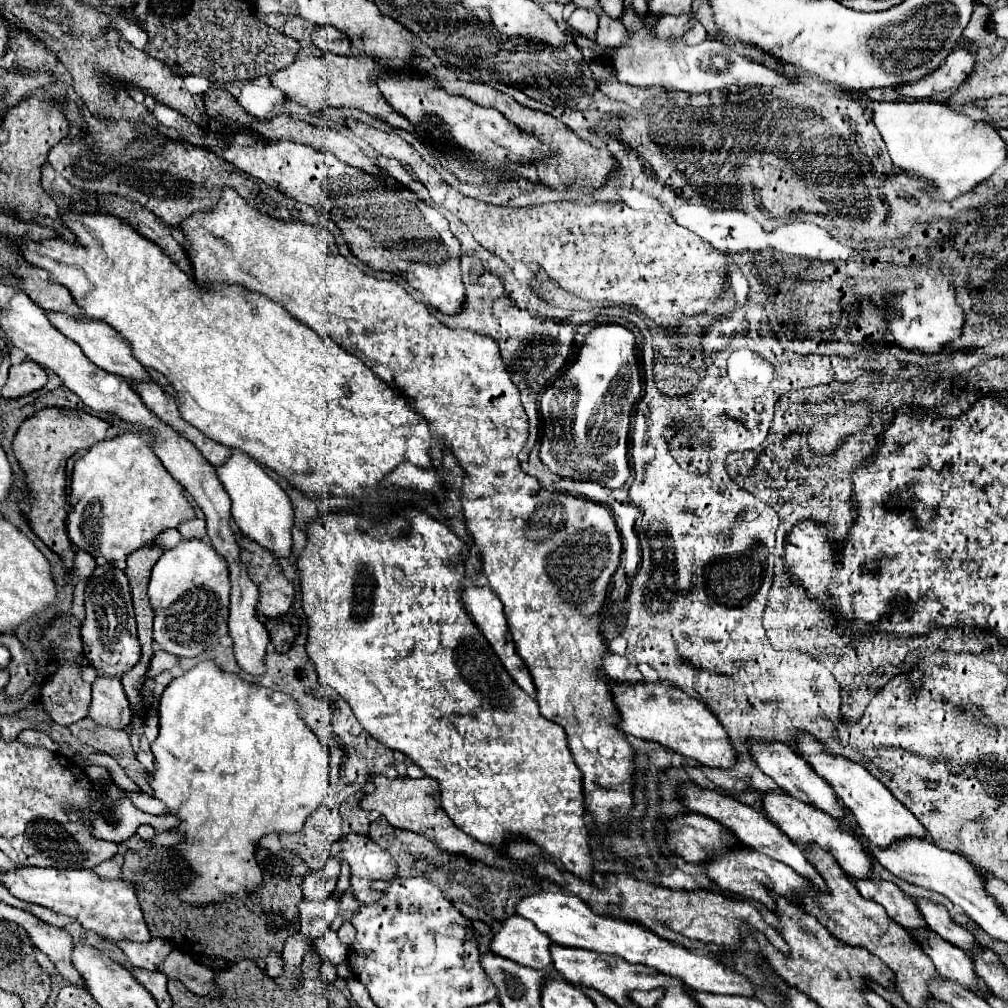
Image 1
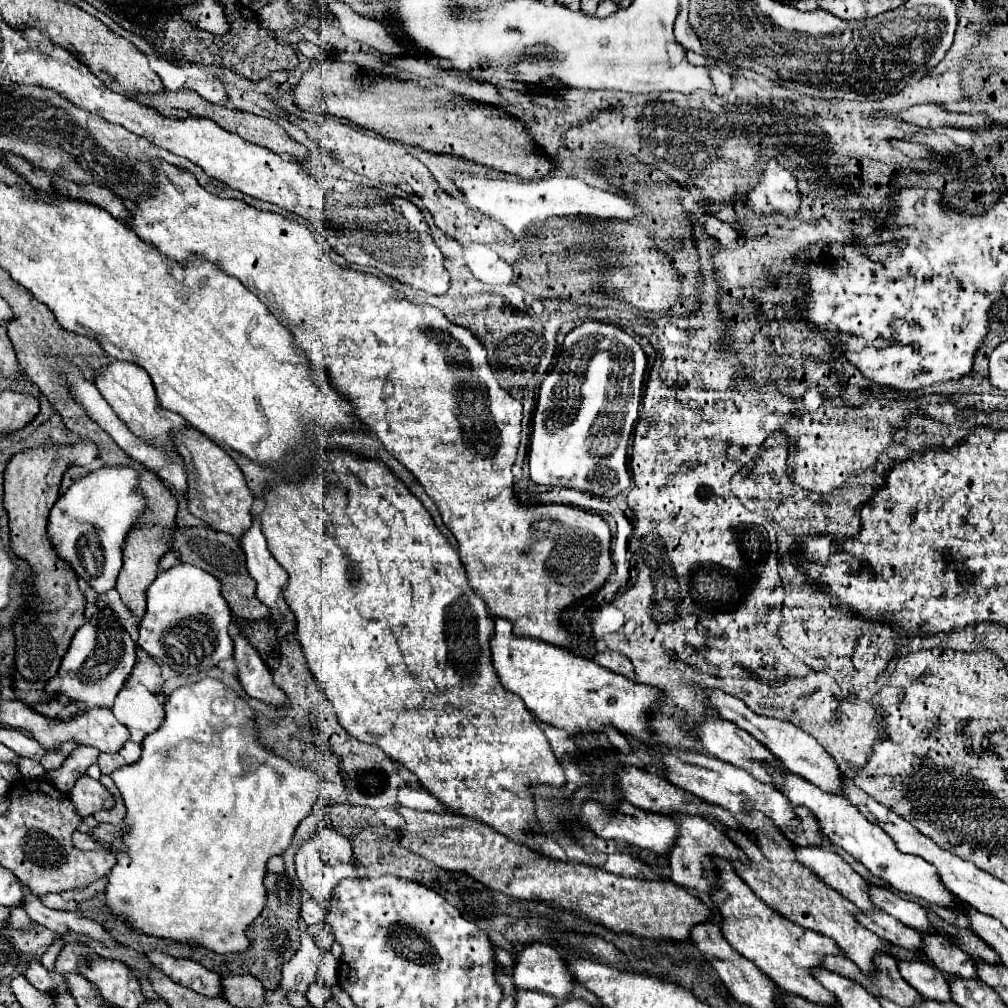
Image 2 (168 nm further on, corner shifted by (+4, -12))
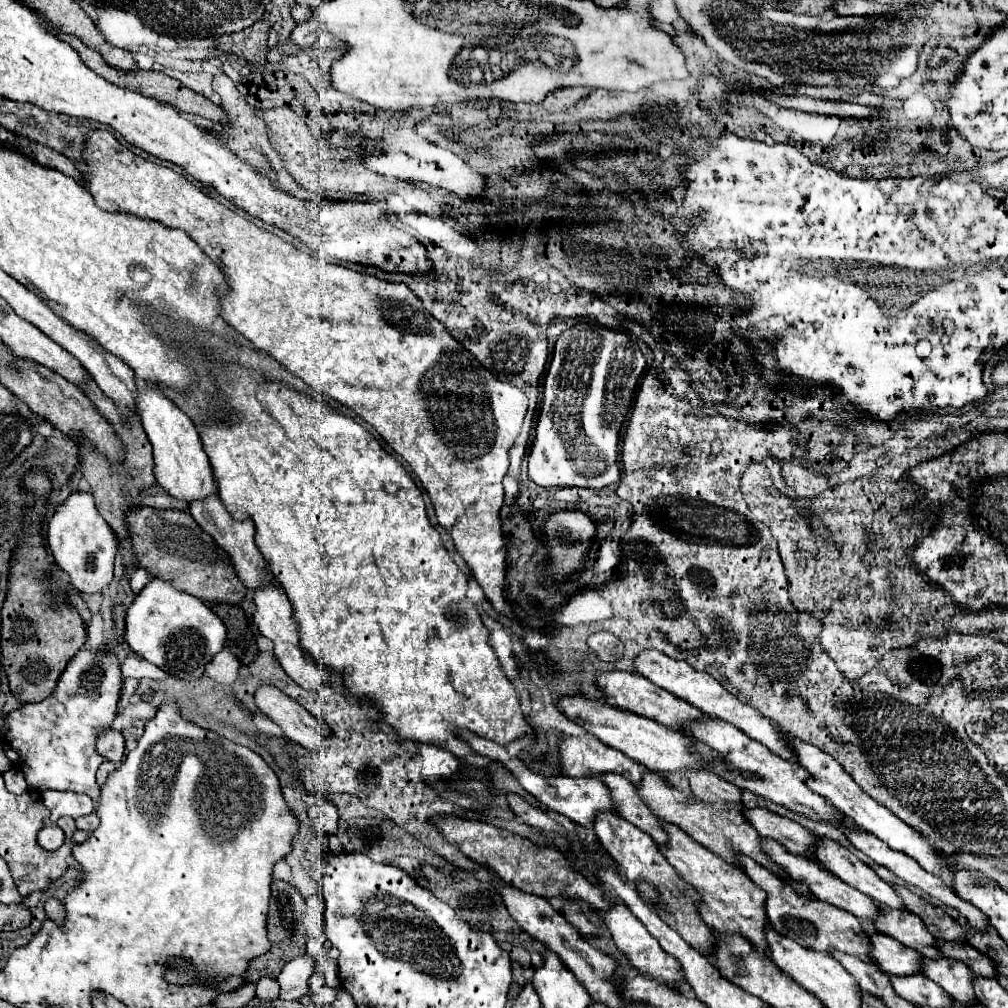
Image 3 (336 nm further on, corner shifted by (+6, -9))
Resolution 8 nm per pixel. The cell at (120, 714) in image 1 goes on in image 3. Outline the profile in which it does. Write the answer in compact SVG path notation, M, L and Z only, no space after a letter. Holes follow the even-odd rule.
M113 727L97 733L97 751L109 761L121 761L125 753L125 739Z

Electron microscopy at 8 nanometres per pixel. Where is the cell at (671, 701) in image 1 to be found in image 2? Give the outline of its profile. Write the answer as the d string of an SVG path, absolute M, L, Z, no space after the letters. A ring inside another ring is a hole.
M495 618L495 636L491 640L493 666L503 686L519 694L531 714L541 722L563 728L569 736L599 732L601 726L613 726L641 742L649 742L649 712L661 694L653 686L637 684L625 676L613 674L593 660L579 658L565 648L543 640L513 634L509 620Z

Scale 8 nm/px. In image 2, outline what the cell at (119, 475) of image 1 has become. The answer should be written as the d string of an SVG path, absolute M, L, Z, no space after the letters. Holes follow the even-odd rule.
M111 466L99 468L97 472L85 474L75 480L73 486L55 502L47 532L55 552L67 560L67 564L75 570L75 574L99 594L115 588L117 574L121 570L121 548L123 538L135 526L143 514L145 498L137 490L139 474L131 468Z

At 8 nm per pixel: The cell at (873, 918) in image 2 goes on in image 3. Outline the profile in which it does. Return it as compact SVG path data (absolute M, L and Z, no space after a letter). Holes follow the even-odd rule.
M763 839L763 849L765 849L793 879L797 879L797 881L803 879L803 881L809 885L809 889L813 891L813 895L815 895L817 899L821 899L821 901L825 901L825 903L831 903L831 905L835 905L835 907L839 907L839 909L843 909L843 911L849 911L849 913L853 913L853 915L859 917L859 919L875 921L875 919L881 915L877 903L875 903L871 897L863 895L863 893L857 891L855 887L849 887L847 883L843 883L843 881L837 879L835 875L829 875L829 871L821 869L817 863L807 861L807 859L803 859L803 857L799 857L799 855L787 853L779 843L775 843L775 841L771 841L771 839Z

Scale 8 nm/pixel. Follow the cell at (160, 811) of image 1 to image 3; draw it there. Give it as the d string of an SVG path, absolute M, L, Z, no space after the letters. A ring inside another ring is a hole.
M47 790L43 793L43 803L49 807L51 817L63 817L69 815L73 819L89 815L93 811L93 801L85 793L73 793L73 791Z

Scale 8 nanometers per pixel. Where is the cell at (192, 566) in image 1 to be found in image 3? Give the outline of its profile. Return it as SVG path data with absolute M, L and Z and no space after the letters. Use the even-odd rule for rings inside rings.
M153 577L127 611L125 641L135 653L169 675L193 681L205 673L205 665L223 649L225 625L205 601L179 591L171 579Z

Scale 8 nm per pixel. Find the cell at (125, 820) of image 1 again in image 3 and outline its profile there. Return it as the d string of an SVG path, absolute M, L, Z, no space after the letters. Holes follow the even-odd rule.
M89 813L89 815L83 815L83 817L75 819L75 825L77 825L77 829L83 829L83 831L93 831L93 829L97 829L99 819L97 819L97 815L95 815L95 813Z

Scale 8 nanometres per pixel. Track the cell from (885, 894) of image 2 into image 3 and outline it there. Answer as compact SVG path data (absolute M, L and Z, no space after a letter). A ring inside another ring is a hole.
M819 839L817 845L817 859L825 865L827 871L849 883L851 887L857 887L861 893L869 895L871 899L877 899L877 903L893 907L893 909L905 909L905 903L899 899L895 889L885 883L881 877L875 875L871 867L867 867L863 861L857 859L849 849L841 847L839 843L831 839Z

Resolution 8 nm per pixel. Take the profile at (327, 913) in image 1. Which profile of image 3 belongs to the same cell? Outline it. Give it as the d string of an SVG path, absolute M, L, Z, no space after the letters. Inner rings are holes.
M299 955L291 959L279 973L277 983L281 987L279 999L301 999L305 993L309 993L309 977L313 973L313 957L311 955Z

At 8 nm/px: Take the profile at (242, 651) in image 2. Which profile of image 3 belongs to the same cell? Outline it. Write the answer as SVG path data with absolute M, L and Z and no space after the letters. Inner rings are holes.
M261 685L255 691L257 707L283 729L283 735L307 749L317 751L329 737L329 727L319 723L297 701L285 695L275 685Z

